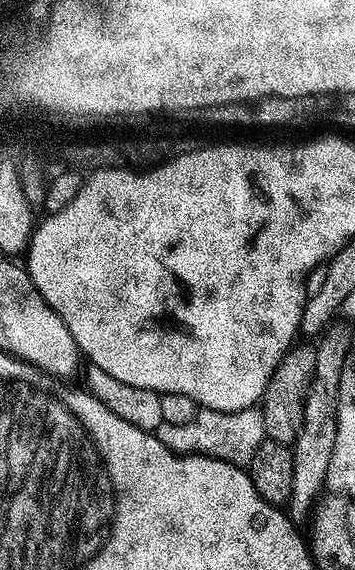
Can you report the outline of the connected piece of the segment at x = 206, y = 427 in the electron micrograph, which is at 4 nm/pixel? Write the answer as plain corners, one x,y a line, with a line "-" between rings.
254,406
233,411
202,408
195,411
192,420
186,424
162,422
154,433
165,447
179,456
200,454
241,466
249,465
260,444
266,440
261,409

